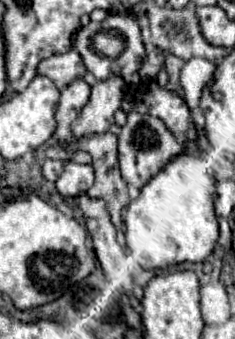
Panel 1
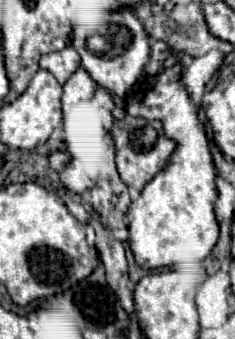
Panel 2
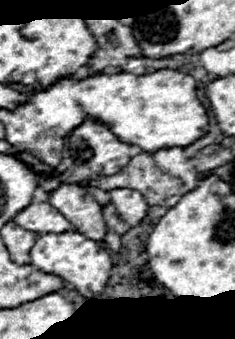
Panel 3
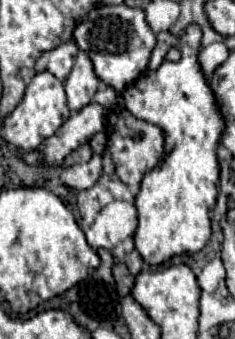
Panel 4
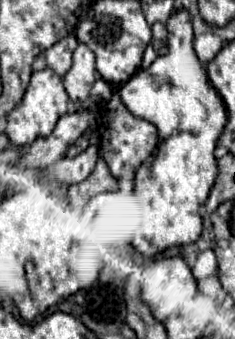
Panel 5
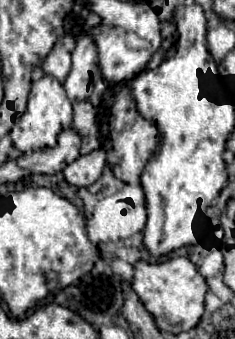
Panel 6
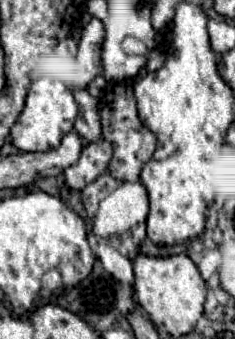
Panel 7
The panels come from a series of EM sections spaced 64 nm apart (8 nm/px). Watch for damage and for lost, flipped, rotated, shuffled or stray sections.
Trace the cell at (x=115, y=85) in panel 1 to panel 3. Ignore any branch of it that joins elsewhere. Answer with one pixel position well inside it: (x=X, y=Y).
(x=76, y=204)

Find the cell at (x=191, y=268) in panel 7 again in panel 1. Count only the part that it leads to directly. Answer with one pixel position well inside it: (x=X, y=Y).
(x=173, y=329)

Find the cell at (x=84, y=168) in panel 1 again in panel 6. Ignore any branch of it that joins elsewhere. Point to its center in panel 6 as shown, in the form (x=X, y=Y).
(x=82, y=174)

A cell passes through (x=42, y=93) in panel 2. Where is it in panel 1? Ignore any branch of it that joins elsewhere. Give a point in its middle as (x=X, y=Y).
(x=17, y=126)

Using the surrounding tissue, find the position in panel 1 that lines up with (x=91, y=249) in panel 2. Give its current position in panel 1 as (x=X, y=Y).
(x=88, y=250)

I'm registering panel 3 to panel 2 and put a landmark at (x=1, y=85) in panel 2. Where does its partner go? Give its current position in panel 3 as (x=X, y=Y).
(x=50, y=297)

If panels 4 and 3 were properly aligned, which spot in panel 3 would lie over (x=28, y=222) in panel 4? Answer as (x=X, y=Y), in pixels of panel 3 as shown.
(x=182, y=251)

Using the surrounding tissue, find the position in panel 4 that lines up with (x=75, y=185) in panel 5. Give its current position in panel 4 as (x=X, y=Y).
(x=85, y=190)

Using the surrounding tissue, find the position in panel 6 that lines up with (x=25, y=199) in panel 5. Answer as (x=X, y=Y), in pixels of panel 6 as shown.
(x=18, y=195)

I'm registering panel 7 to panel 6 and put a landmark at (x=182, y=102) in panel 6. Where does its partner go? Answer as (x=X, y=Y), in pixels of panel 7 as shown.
(x=180, y=104)

